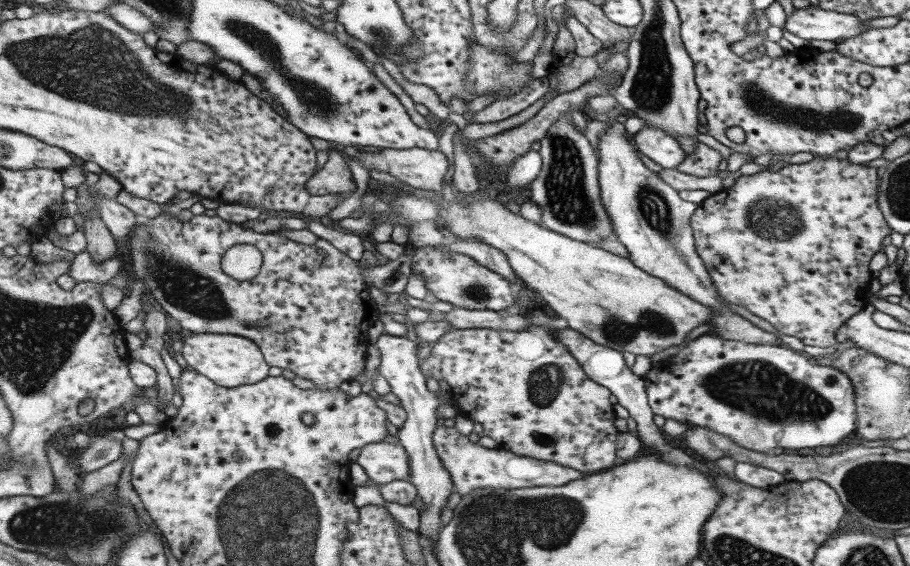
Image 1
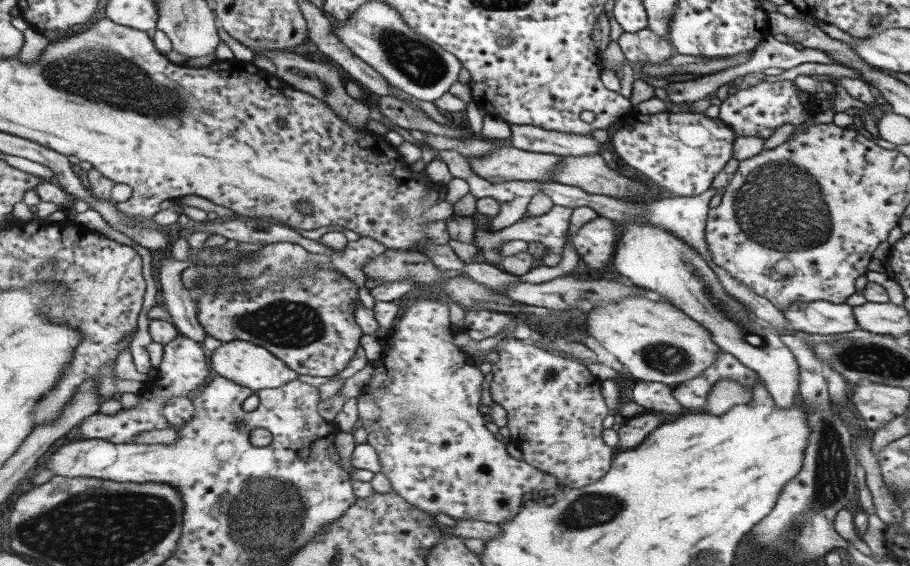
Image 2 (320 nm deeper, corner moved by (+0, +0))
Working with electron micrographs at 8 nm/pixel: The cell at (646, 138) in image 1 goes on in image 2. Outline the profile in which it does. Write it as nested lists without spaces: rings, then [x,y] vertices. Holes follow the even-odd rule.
[[[630,109],[610,131],[608,145],[617,162],[627,164],[669,193],[691,197],[709,189],[713,177],[733,158],[735,138],[719,117],[667,110],[639,114]]]

